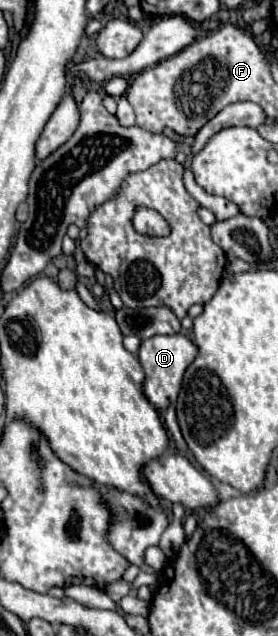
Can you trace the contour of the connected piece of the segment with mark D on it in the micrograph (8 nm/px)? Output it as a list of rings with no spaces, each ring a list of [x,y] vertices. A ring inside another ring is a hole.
[[[184,334],[152,336],[152,338],[142,342],[138,358],[140,358],[140,364],[142,364],[144,372],[146,372],[144,394],[146,394],[146,398],[150,400],[150,404],[156,410],[164,412],[172,402],[176,402],[176,396],[180,392],[180,386],[182,386],[184,372],[194,362],[196,354],[198,354],[198,346],[190,338],[186,338]]]

